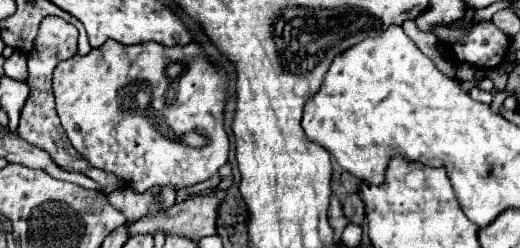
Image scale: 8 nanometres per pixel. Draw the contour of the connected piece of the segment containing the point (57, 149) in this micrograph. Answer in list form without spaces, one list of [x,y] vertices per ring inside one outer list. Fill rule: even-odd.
[[[47,16],[43,18],[41,26],[39,26],[39,34],[35,38],[35,48],[29,52],[29,78],[27,78],[27,84],[29,84],[29,98],[21,110],[21,120],[19,120],[19,138],[37,146],[37,148],[43,148],[59,168],[67,170],[67,172],[81,172],[85,176],[89,176],[91,180],[95,180],[103,192],[111,192],[115,188],[121,186],[121,180],[111,176],[109,172],[103,172],[95,166],[91,166],[75,148],[73,144],[69,142],[69,138],[65,136],[65,130],[59,122],[59,116],[57,116],[57,110],[55,110],[55,98],[53,98],[53,86],[51,86],[51,76],[53,76],[53,70],[55,66],[61,62],[61,60],[67,60],[71,56],[77,54],[77,28],[69,22],[65,22],[63,18],[57,18],[57,16]]]

